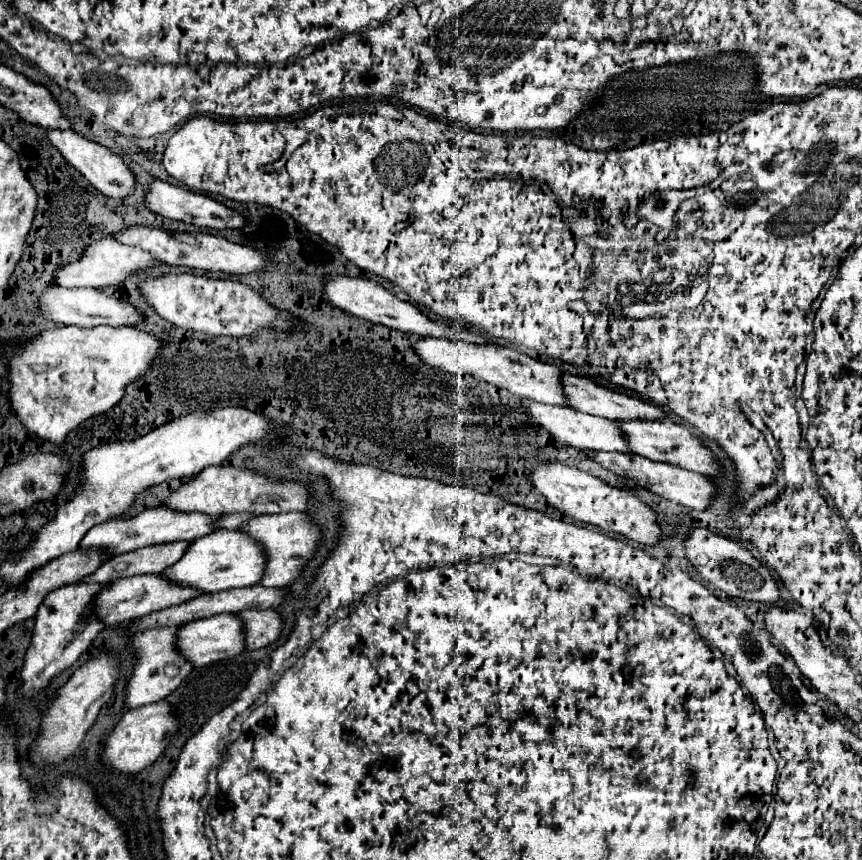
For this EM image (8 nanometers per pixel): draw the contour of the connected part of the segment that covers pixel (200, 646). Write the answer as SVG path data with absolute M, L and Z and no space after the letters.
M220 614L220 616L210 616L210 618L204 618L204 620L190 622L188 626L178 630L176 648L180 650L180 656L184 656L184 660L190 660L190 664L194 668L232 658L232 656L236 656L244 650L242 624L240 624L236 614Z

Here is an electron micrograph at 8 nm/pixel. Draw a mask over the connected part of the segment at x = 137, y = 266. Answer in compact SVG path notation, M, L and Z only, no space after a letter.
M104 238L104 240L94 240L92 244L84 246L82 256L78 260L58 266L52 272L52 278L56 286L64 286L64 288L106 288L106 286L120 284L126 276L134 272L150 268L154 262L156 258L148 252L142 252L140 248L122 246L122 244L116 244L112 238Z

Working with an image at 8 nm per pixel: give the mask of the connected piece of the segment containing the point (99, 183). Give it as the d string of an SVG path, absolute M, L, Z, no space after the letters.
M46 130L46 138L52 142L52 146L64 156L64 160L82 172L82 176L102 194L112 196L112 198L124 198L132 194L134 190L134 176L128 170L128 166L122 162L120 156L112 154L106 146L100 146L96 142L86 140L84 136L76 134L74 130Z

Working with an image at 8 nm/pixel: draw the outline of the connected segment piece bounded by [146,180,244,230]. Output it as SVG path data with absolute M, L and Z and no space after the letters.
M152 180L150 188L146 192L146 206L148 206L148 210L152 210L154 214L160 214L164 218L182 220L182 222L196 224L196 226L202 226L202 228L222 230L222 228L242 228L244 226L244 218L240 214L232 212L230 208L212 200L210 196L194 194L190 190L184 190L180 186L172 186L172 184L162 182L162 180Z

